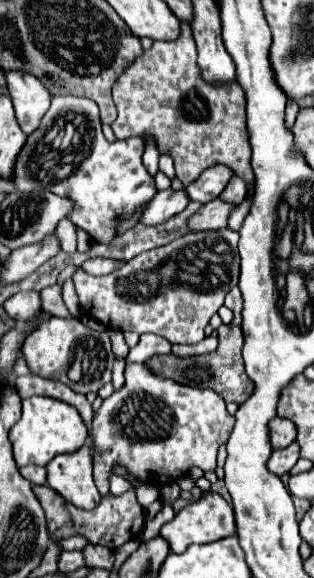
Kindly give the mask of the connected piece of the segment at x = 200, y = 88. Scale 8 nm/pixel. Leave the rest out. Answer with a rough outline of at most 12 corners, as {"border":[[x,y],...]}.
{"border":[[190,24],[114,82],[116,138],[152,138],[188,186],[250,184],[244,92],[214,90]]}

